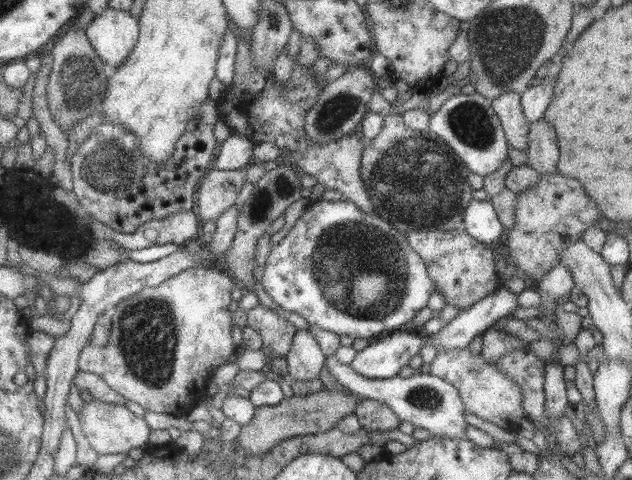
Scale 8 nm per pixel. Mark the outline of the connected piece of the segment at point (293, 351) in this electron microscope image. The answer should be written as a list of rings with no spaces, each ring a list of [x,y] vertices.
[[[296,329],[284,359],[288,366],[286,378],[292,382],[302,382],[318,378],[318,372],[325,364],[326,356],[321,353],[315,338],[307,329]]]

